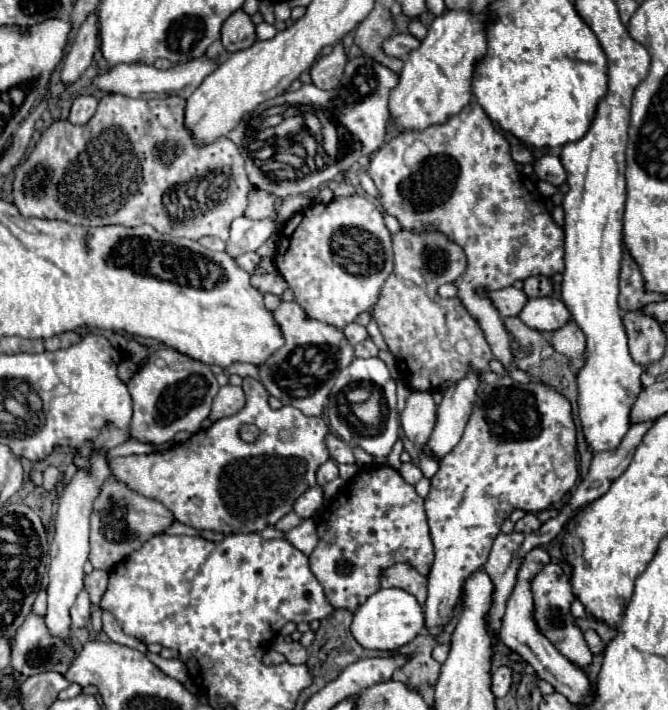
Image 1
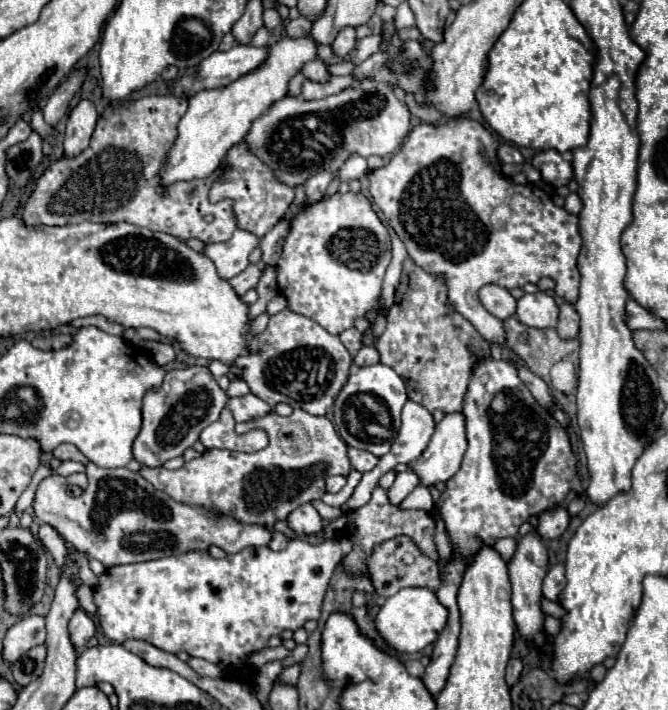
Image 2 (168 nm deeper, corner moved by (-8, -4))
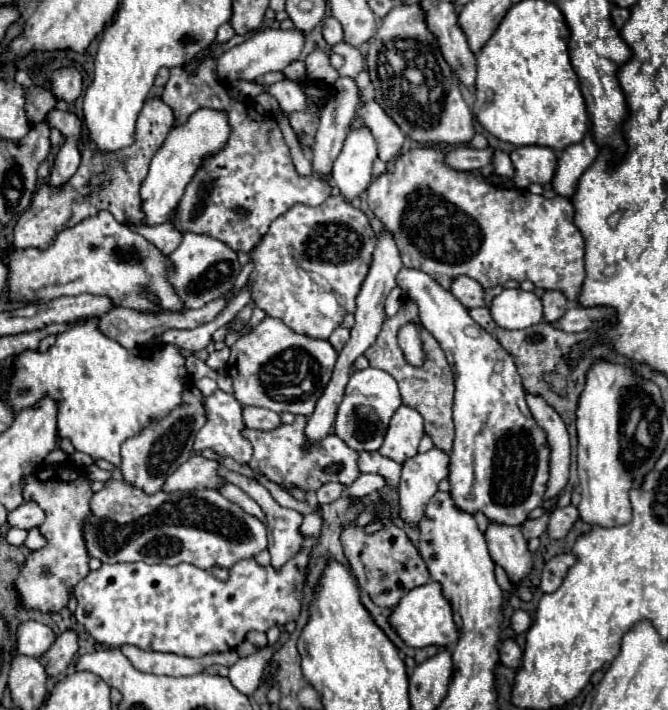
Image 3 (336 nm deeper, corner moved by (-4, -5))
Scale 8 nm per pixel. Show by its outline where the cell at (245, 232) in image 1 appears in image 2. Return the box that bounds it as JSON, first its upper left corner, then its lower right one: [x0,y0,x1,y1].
[204,229,260,281]

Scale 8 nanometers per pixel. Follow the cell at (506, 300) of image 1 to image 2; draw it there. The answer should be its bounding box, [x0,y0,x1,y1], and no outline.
[478,285,516,319]

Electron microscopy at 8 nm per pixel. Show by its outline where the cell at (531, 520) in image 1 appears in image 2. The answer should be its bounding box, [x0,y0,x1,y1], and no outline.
[536,505,570,539]

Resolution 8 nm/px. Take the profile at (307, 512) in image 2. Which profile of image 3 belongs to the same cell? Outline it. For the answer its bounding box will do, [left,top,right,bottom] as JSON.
[220,464,304,568]

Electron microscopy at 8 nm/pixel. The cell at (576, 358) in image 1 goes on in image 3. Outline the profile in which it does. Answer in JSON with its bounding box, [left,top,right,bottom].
[542,290,568,322]

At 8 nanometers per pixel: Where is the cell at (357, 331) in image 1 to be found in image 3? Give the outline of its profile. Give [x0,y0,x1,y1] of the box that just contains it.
[328,326,350,352]

